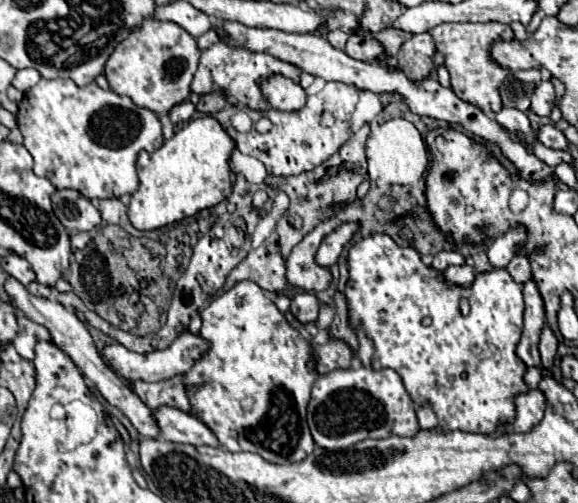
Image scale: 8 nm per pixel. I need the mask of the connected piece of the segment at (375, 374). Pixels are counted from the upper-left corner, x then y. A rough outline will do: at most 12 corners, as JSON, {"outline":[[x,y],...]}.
{"outline":[[391,368],[315,380],[309,430],[343,450],[413,436],[415,404]]}

